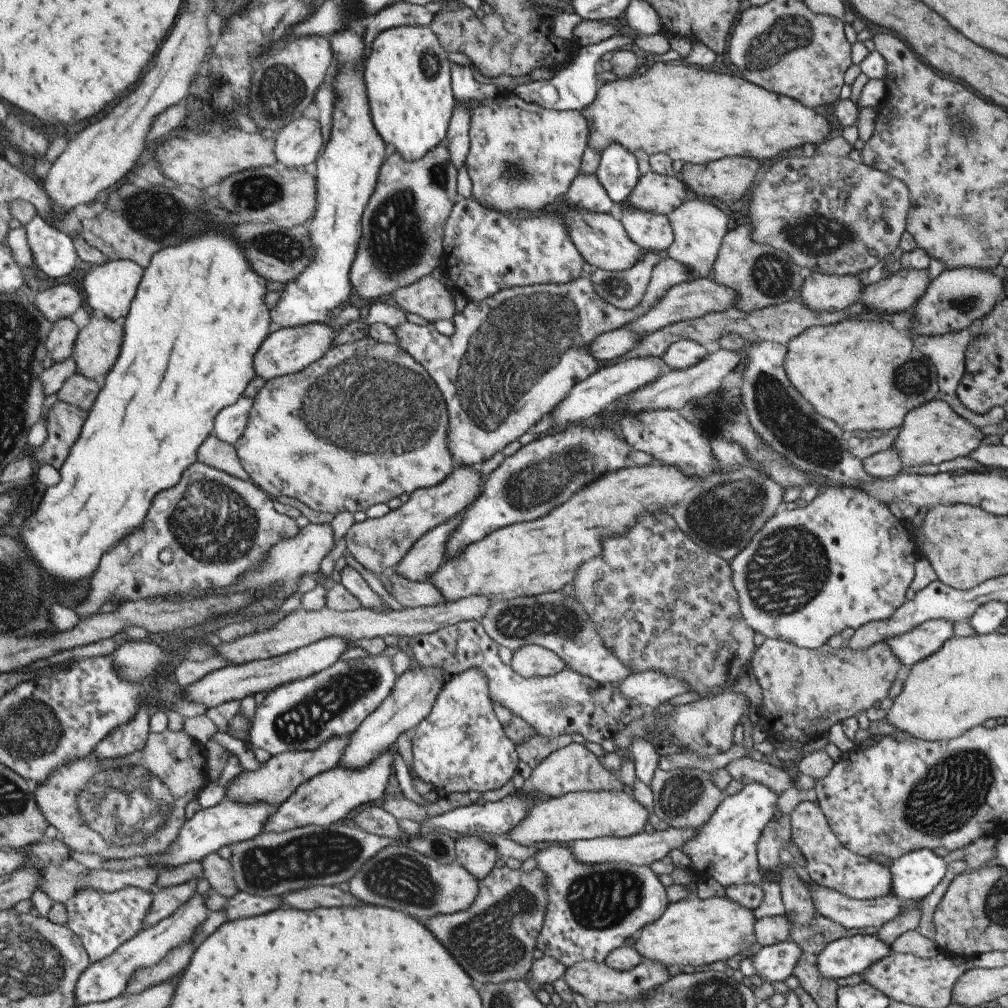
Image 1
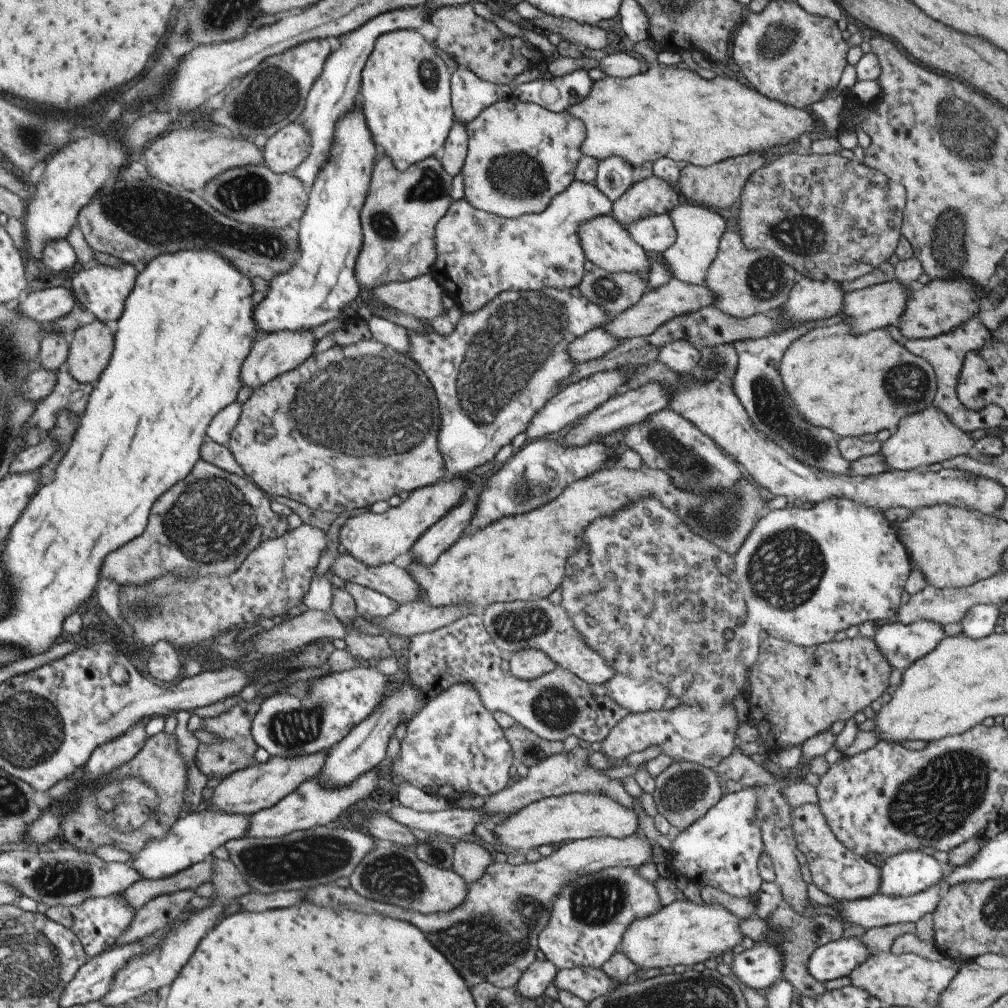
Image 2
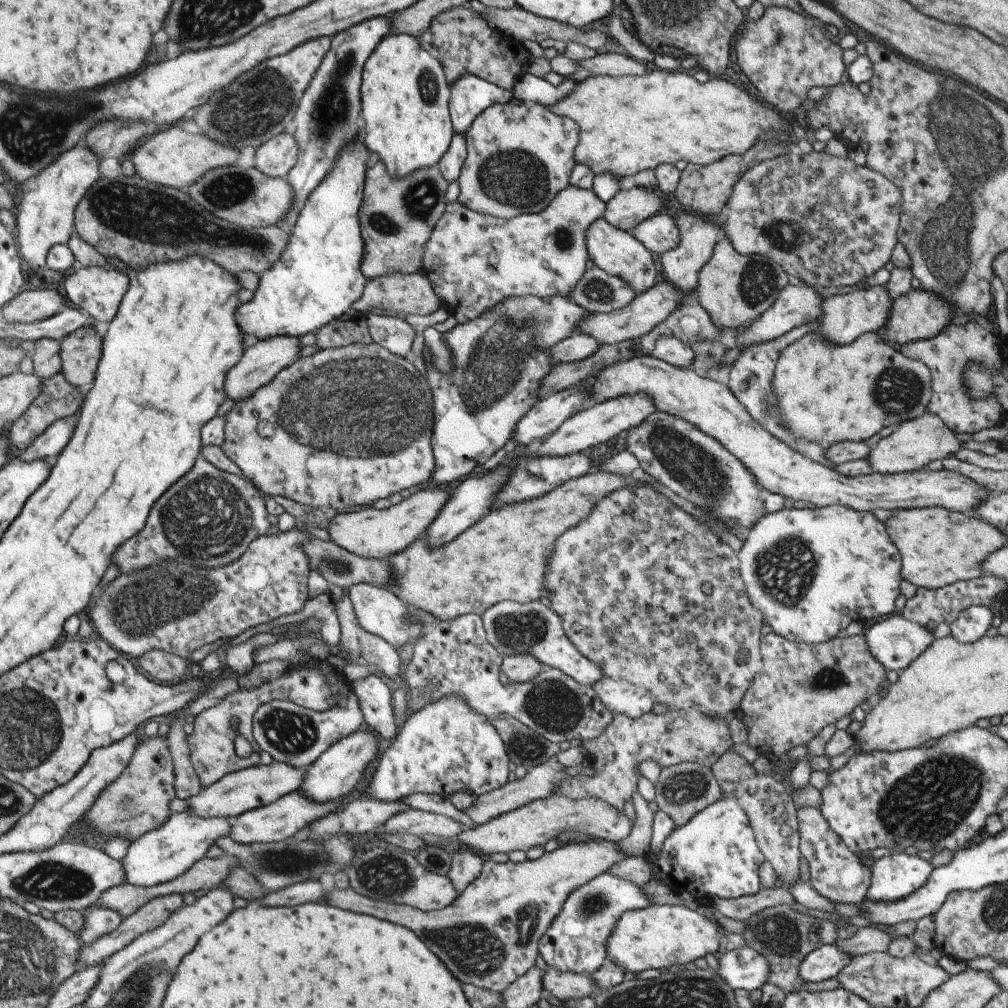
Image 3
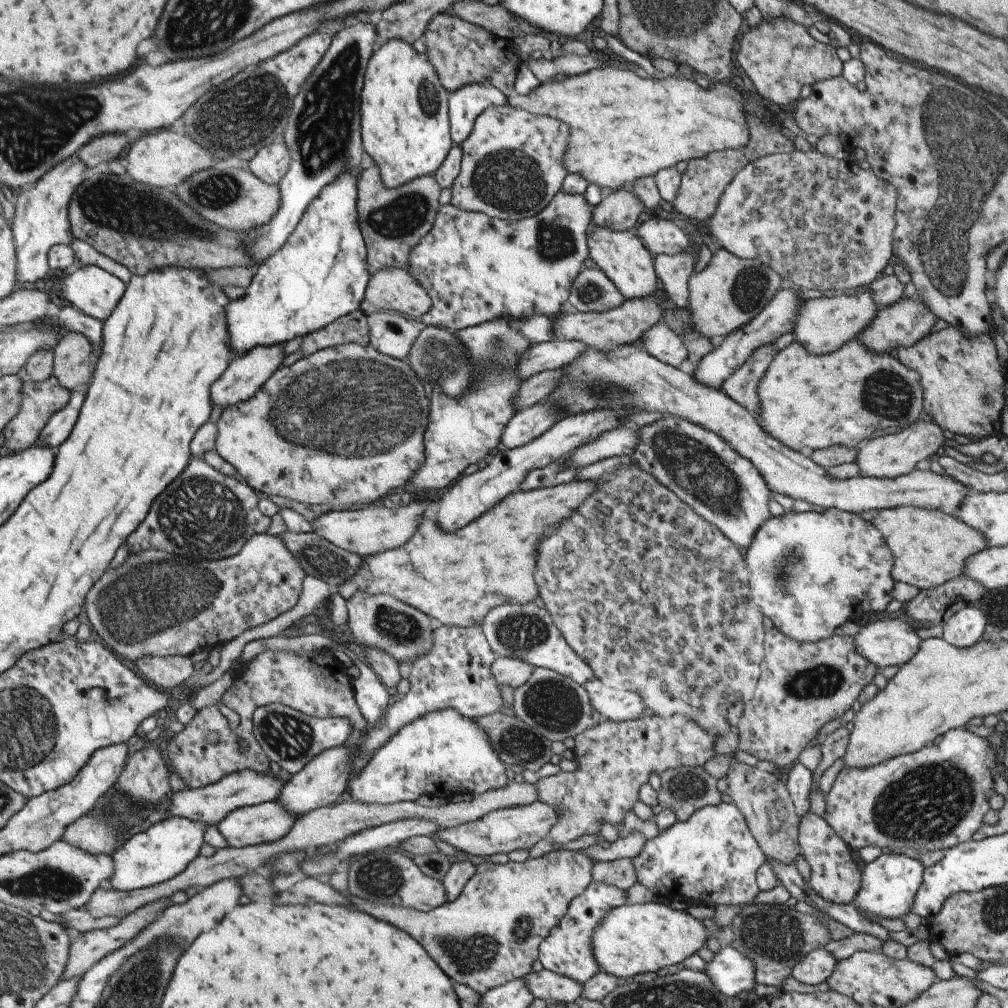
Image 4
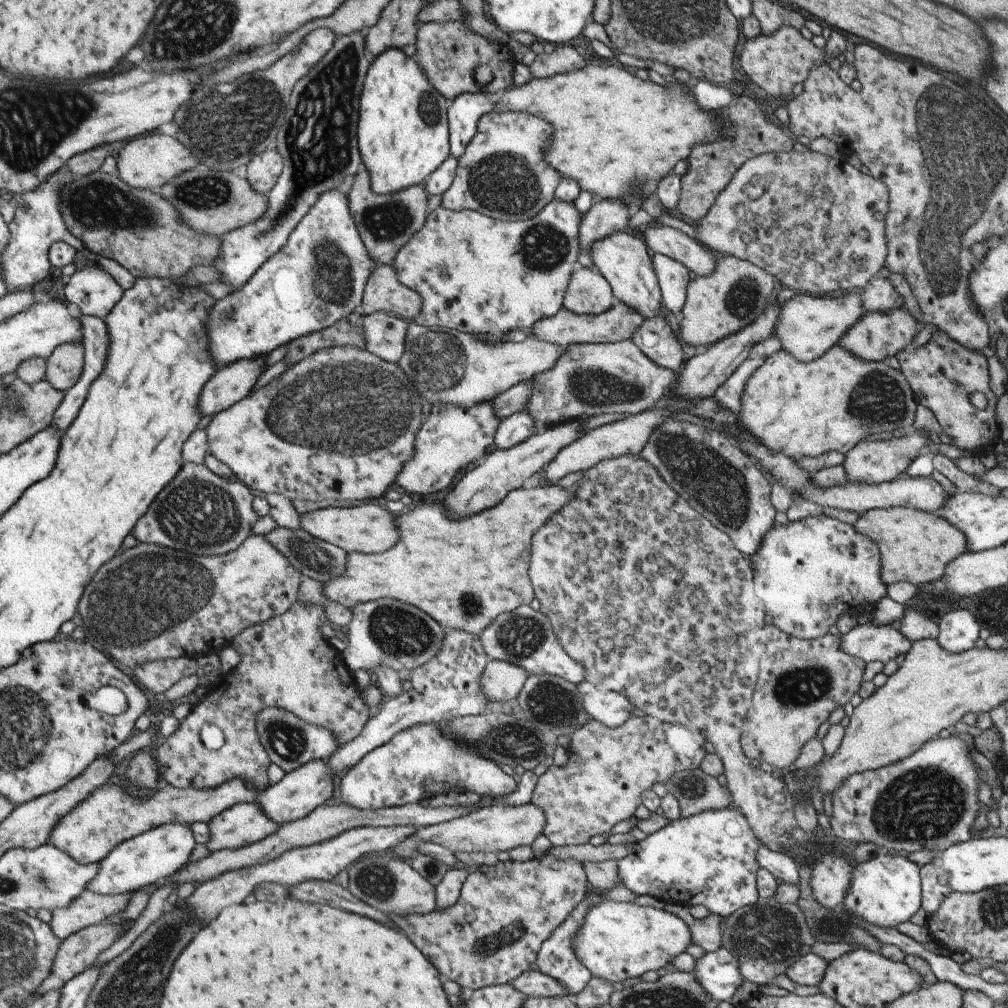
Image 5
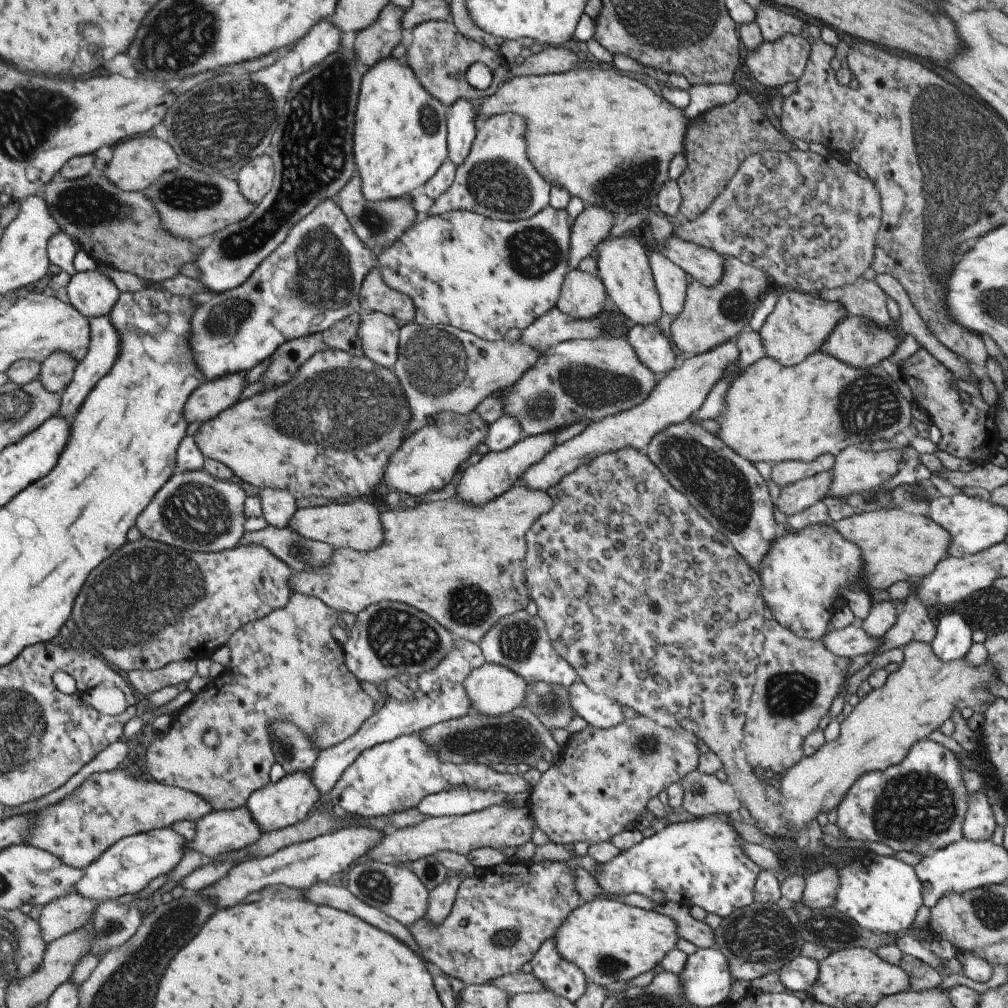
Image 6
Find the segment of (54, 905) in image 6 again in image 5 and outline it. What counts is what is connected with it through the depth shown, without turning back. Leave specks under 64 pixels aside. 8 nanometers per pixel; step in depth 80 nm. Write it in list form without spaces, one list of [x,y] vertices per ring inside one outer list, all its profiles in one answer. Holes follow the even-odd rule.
[[[85,890],[67,908],[51,910],[47,926],[53,936],[63,940],[81,928],[102,923],[106,917],[125,911],[129,896],[131,893],[101,896]]]

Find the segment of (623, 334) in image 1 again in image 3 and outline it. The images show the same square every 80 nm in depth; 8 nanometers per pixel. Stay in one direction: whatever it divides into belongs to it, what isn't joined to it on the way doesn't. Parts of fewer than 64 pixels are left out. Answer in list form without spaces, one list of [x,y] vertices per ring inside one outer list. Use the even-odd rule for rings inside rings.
[[[573,333],[548,350],[553,364],[572,363],[586,359],[599,348],[600,342],[587,333]]]

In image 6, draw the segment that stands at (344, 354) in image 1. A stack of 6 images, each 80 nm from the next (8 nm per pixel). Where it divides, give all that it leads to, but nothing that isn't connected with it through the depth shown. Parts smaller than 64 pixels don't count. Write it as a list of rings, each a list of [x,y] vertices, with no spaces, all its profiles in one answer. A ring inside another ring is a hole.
[[[323,350],[315,352],[303,365],[299,366],[297,373],[280,385],[269,387],[263,392],[257,393],[247,400],[234,403],[230,408],[219,412],[218,416],[211,418],[208,422],[201,424],[194,435],[194,442],[203,454],[203,457],[214,459],[220,464],[227,466],[234,476],[237,476],[243,484],[257,488],[277,488],[277,490],[287,490],[295,499],[317,496],[329,498],[329,500],[339,500],[339,498],[358,499],[359,496],[367,496],[376,491],[376,487],[383,480],[383,470],[387,466],[389,456],[395,453],[401,446],[404,438],[406,425],[410,422],[411,414],[406,402],[401,386],[397,381],[392,369],[387,369],[376,365],[367,356],[353,357],[341,350]]]

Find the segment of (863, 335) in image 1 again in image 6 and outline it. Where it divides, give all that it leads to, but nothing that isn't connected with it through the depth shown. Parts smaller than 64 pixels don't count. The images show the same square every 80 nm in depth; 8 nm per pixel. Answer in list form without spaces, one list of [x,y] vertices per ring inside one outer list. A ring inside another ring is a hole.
[[[818,351],[804,362],[791,366],[781,365],[777,360],[769,357],[757,360],[738,375],[738,378],[731,384],[725,401],[726,408],[715,420],[720,429],[715,436],[731,448],[731,451],[751,464],[758,461],[769,464],[783,461],[810,462],[823,454],[831,454],[835,457],[850,445],[859,446],[867,440],[876,444],[890,440],[896,434],[901,433],[904,428],[909,427],[912,418],[909,400],[901,396],[895,380],[880,365],[874,365],[865,370],[855,369],[824,351]],[[799,386],[807,386],[811,396],[807,396],[807,390],[803,394],[799,390],[791,390]],[[815,420],[825,422],[825,436],[821,432],[823,430],[821,424],[817,426]]]

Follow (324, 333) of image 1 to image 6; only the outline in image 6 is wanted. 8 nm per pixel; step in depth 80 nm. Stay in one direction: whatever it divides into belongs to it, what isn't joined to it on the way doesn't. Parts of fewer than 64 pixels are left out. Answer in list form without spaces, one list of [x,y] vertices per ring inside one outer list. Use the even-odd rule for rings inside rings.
[[[242,371],[207,380],[187,398],[183,416],[187,416],[187,423],[208,422],[237,403],[245,386],[245,373]]]

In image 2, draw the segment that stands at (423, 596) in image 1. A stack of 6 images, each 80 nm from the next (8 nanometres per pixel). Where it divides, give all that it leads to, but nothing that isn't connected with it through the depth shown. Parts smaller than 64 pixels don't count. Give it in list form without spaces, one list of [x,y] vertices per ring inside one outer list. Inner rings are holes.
[[[342,549],[335,554],[329,572],[340,578],[344,584],[351,582],[379,592],[395,600],[398,606],[405,602],[416,602],[421,594],[421,588],[403,569],[392,563],[367,566]]]

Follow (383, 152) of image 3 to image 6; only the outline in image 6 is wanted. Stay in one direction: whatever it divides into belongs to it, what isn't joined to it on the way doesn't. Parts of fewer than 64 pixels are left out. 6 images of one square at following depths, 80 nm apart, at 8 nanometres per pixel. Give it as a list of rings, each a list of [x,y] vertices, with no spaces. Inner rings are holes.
[[[390,54],[368,68],[359,84],[353,118],[352,152],[355,174],[361,180],[361,193],[370,202],[410,195],[433,176],[447,159],[446,120],[443,104],[429,96],[413,76],[404,59],[395,60]]]

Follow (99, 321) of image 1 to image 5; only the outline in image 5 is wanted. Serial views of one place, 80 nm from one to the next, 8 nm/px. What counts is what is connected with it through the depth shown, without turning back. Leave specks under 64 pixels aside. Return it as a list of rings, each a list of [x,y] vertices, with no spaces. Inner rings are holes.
[[[79,342],[61,344],[45,360],[43,379],[50,384],[51,388],[64,393],[76,384],[81,368],[83,368],[82,344]]]

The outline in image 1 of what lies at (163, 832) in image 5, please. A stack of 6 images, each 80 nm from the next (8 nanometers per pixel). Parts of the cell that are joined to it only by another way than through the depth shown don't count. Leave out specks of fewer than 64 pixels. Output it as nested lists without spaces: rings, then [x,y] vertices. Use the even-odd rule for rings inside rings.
[[[224,797],[219,804],[215,804],[211,808],[203,808],[185,820],[179,826],[177,836],[171,840],[171,844],[167,848],[163,848],[163,852],[147,856],[147,858],[155,860],[147,868],[160,873],[163,868],[174,869],[187,862],[201,862],[207,854],[215,853],[222,846],[250,840],[263,831],[265,821],[276,810],[277,806],[263,801],[257,801],[257,804],[241,804],[241,802],[235,804],[233,800]]]

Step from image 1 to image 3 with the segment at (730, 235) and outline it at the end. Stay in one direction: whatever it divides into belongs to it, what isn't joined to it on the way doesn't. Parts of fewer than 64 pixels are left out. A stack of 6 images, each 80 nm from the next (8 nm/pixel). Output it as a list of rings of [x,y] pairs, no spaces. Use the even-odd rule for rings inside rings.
[[[725,235],[715,243],[711,258],[698,272],[698,283],[693,292],[712,323],[722,330],[740,329],[756,320],[787,285],[787,274],[771,259],[763,255],[739,254]]]

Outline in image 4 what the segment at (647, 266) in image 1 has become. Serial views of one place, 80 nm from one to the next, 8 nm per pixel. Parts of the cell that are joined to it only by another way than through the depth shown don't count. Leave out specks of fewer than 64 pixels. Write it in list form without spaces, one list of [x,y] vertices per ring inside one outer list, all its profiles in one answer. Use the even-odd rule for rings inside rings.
[[[585,268],[573,278],[567,307],[581,313],[606,312],[624,302],[623,296],[599,268]]]

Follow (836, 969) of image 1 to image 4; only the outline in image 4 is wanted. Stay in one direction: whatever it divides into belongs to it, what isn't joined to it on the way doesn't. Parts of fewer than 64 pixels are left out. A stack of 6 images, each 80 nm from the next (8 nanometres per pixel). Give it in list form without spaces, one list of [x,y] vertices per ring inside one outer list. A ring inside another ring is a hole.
[[[819,947],[799,958],[791,968],[789,977],[805,985],[819,985],[829,978],[835,962],[833,956],[829,956],[823,947]]]

